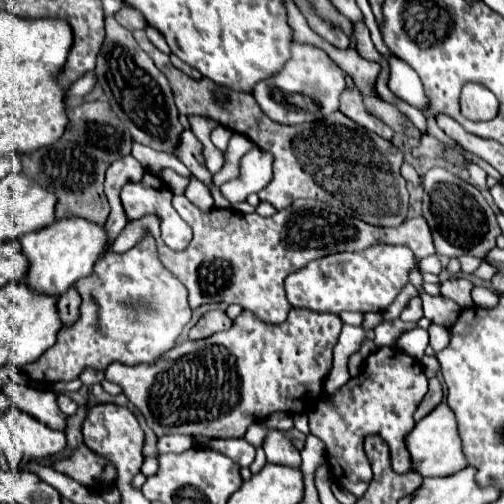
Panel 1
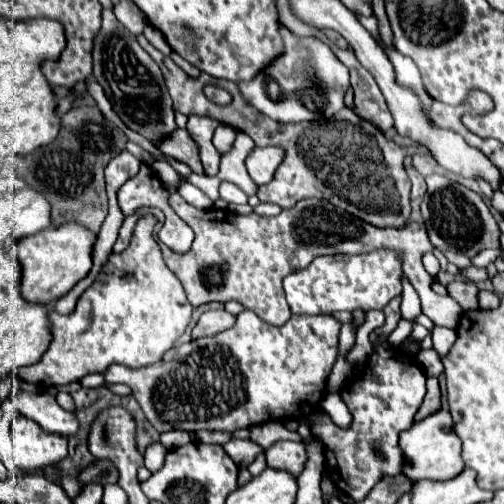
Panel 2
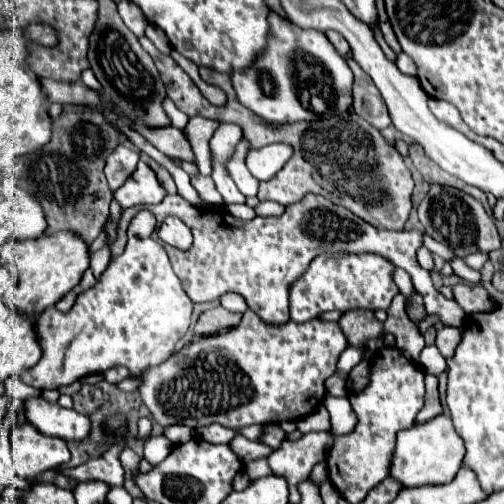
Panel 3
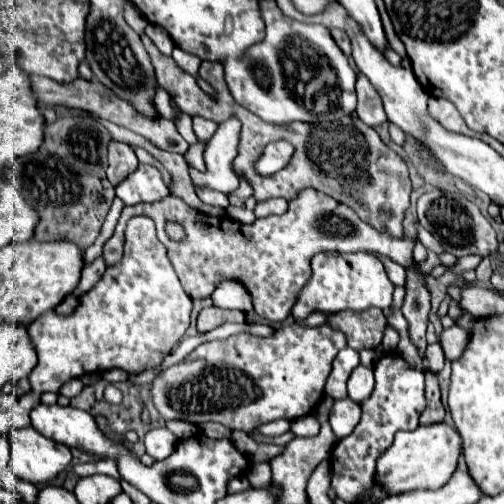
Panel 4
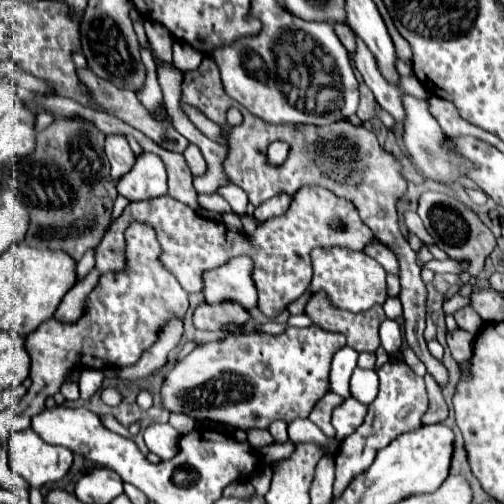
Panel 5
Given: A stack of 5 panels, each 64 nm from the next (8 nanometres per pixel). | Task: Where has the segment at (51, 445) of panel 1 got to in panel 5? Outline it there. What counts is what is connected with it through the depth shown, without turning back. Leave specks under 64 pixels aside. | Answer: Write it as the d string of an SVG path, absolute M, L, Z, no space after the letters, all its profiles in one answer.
M32 428L10 436L8 458L10 468L32 488L42 488L48 482L60 482L72 466L72 452L68 452L68 448L44 444Z

